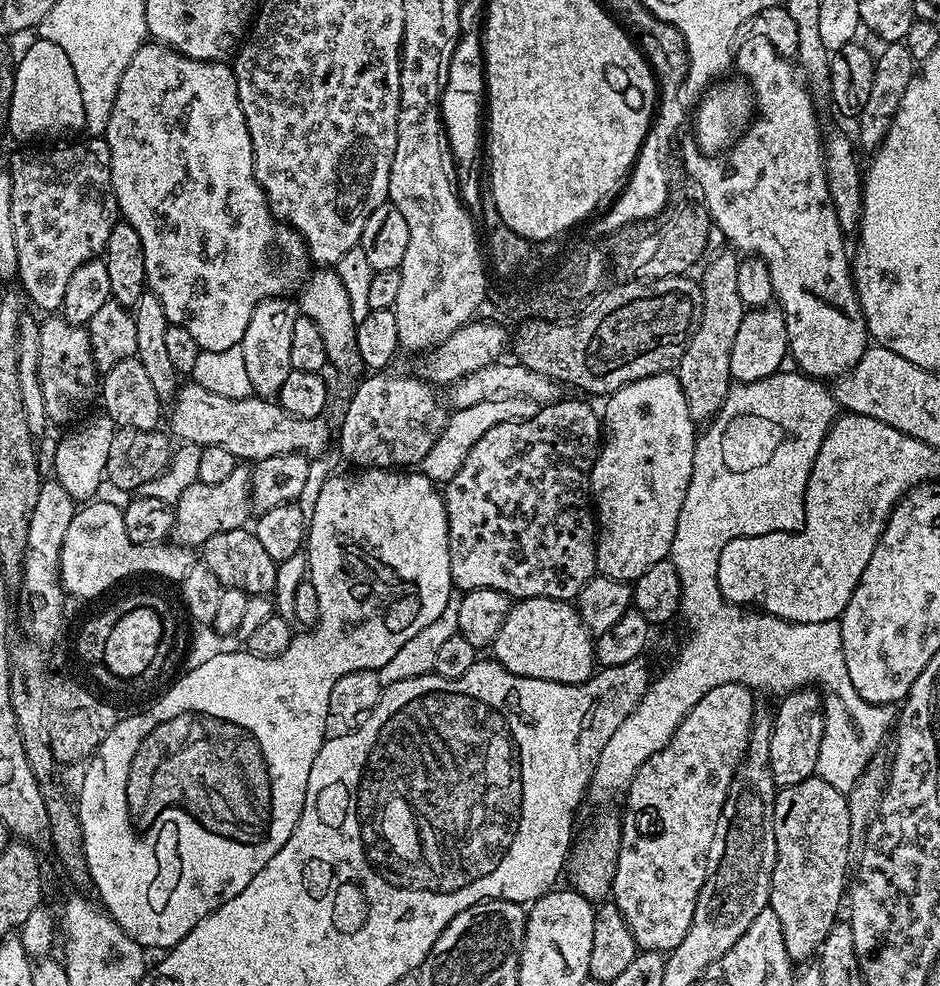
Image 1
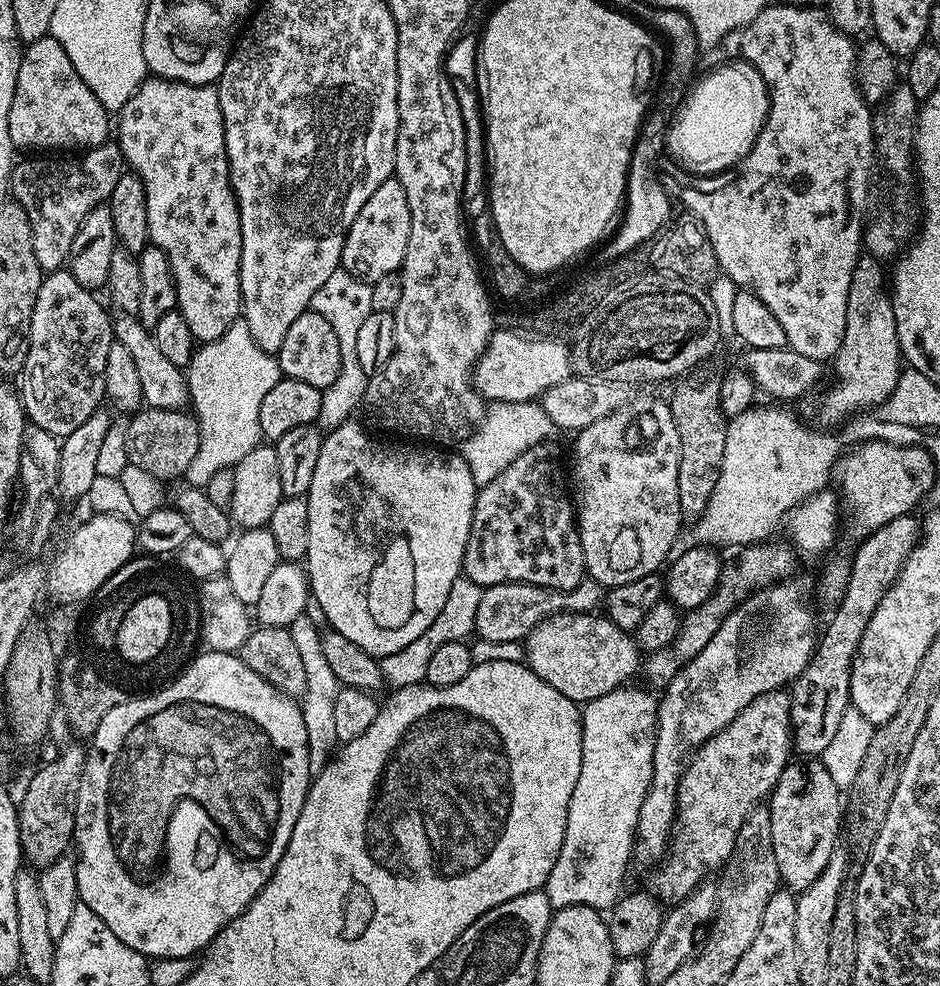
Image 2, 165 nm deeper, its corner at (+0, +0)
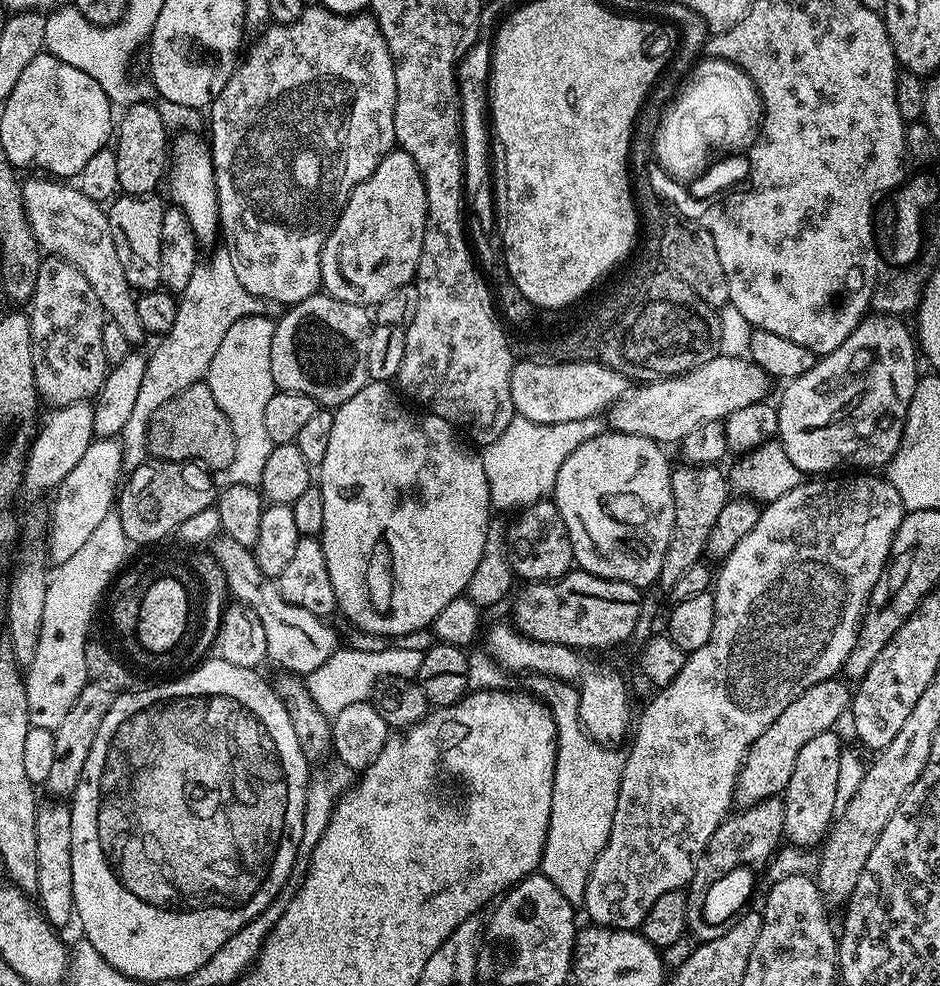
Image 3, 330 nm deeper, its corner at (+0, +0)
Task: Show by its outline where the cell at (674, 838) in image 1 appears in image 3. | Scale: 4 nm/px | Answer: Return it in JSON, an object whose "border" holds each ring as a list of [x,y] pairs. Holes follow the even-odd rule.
{"border":[[[833,678],[810,686],[810,690],[794,698],[794,702],[790,702],[790,706],[786,706],[786,710],[782,710],[782,714],[778,714],[778,718],[774,718],[774,722],[766,726],[762,734],[758,734],[754,746],[750,746],[736,780],[735,803],[741,809],[746,809],[763,800],[779,797],[790,782],[790,774],[794,774],[794,762],[798,762],[802,746],[806,746],[814,734],[831,732],[843,716],[845,719],[852,706],[852,693],[847,679]]]}

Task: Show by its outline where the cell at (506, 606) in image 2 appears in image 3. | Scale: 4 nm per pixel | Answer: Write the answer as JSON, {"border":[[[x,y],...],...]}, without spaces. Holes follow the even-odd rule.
{"border":[[[583,570],[568,572],[560,580],[545,580],[543,582],[528,582],[523,585],[520,593],[515,593],[512,604],[511,623],[531,640],[547,644],[564,644],[568,648],[585,650],[584,648],[612,648],[623,640],[628,640],[636,632],[640,624],[641,589],[633,584],[607,580]]]}

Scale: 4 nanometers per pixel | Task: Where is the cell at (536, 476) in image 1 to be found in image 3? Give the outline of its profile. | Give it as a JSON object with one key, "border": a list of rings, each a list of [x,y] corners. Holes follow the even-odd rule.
{"border":[[[545,498],[536,504],[529,504],[519,513],[520,516],[506,532],[506,555],[517,577],[524,582],[543,582],[560,580],[565,574],[573,571],[574,561],[572,547],[566,530],[566,522],[562,522],[562,514],[558,514],[555,503]]]}

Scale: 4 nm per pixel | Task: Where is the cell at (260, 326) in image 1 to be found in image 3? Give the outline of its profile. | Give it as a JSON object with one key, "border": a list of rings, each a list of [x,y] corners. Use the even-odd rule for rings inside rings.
{"border":[[[315,6],[305,7],[304,12],[294,22],[289,24],[269,23],[263,32],[259,33],[256,45],[248,52],[248,57],[241,59],[237,63],[236,69],[232,71],[232,76],[226,82],[226,86],[222,86],[222,94],[218,94],[218,98],[210,106],[212,112],[212,140],[210,139],[210,147],[212,149],[212,165],[214,166],[214,174],[216,175],[216,201],[220,207],[220,232],[222,233],[223,243],[226,245],[230,258],[234,262],[234,274],[238,274],[238,282],[242,282],[242,286],[246,286],[246,290],[250,294],[254,294],[263,300],[273,300],[285,306],[291,306],[302,302],[306,298],[317,295],[321,291],[320,283],[320,255],[324,249],[324,243],[330,233],[332,227],[336,224],[340,212],[344,208],[344,204],[348,200],[356,187],[366,178],[370,178],[370,174],[374,174],[374,170],[378,166],[378,162],[382,162],[382,158],[387,152],[393,151],[397,147],[396,135],[394,134],[394,102],[396,101],[396,83],[394,82],[394,62],[390,50],[386,46],[386,38],[380,32],[380,27],[376,24],[376,17],[371,14],[357,14],[355,16],[339,16],[325,8],[317,8]]]}

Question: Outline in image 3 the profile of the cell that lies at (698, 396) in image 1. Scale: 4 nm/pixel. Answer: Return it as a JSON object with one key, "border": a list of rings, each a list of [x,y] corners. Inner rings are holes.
{"border":[[[683,466],[672,473],[672,493],[674,494],[674,530],[670,534],[670,546],[666,550],[666,558],[662,558],[662,570],[658,581],[661,589],[667,590],[690,570],[690,566],[701,563],[708,547],[710,530],[718,522],[718,514],[722,514],[722,506],[730,499],[730,480],[716,466]]]}

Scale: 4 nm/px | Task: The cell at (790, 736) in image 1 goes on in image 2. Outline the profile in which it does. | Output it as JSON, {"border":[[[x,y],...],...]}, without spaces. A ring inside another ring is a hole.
{"border":[[[909,514],[894,518],[894,522],[886,522],[886,526],[859,541],[857,548],[860,549],[850,560],[846,594],[835,605],[832,621],[825,628],[823,625],[812,661],[791,685],[792,742],[801,757],[823,757],[830,742],[834,742],[834,734],[838,734],[838,726],[850,706],[850,674],[858,654],[858,644],[866,634],[866,626],[870,626],[870,618],[874,618],[874,610],[878,610],[886,590],[894,586],[898,574],[904,569],[906,558],[920,540],[922,524],[914,517]]]}

